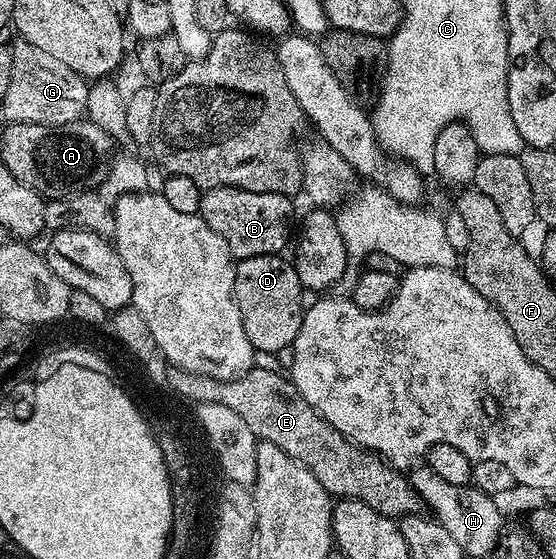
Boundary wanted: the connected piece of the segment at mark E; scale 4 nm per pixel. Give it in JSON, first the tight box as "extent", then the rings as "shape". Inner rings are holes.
{"extent":[172,367,425,519],"shape":[[[254,367],[249,370],[244,377],[237,377],[234,381],[220,381],[207,375],[198,373],[188,373],[186,369],[180,369],[177,374],[172,376],[172,385],[175,390],[181,389],[182,393],[188,393],[189,400],[203,400],[207,403],[223,403],[223,407],[231,407],[235,415],[247,423],[251,433],[257,436],[258,440],[271,442],[287,455],[293,457],[297,462],[310,469],[311,473],[317,477],[319,483],[333,497],[345,498],[362,502],[372,510],[378,511],[384,517],[400,519],[408,515],[419,515],[424,512],[425,504],[419,494],[410,484],[410,478],[402,471],[393,468],[392,464],[381,457],[380,454],[362,448],[354,444],[325,420],[299,395],[292,380],[281,373],[276,373],[273,369],[260,369]]]}

